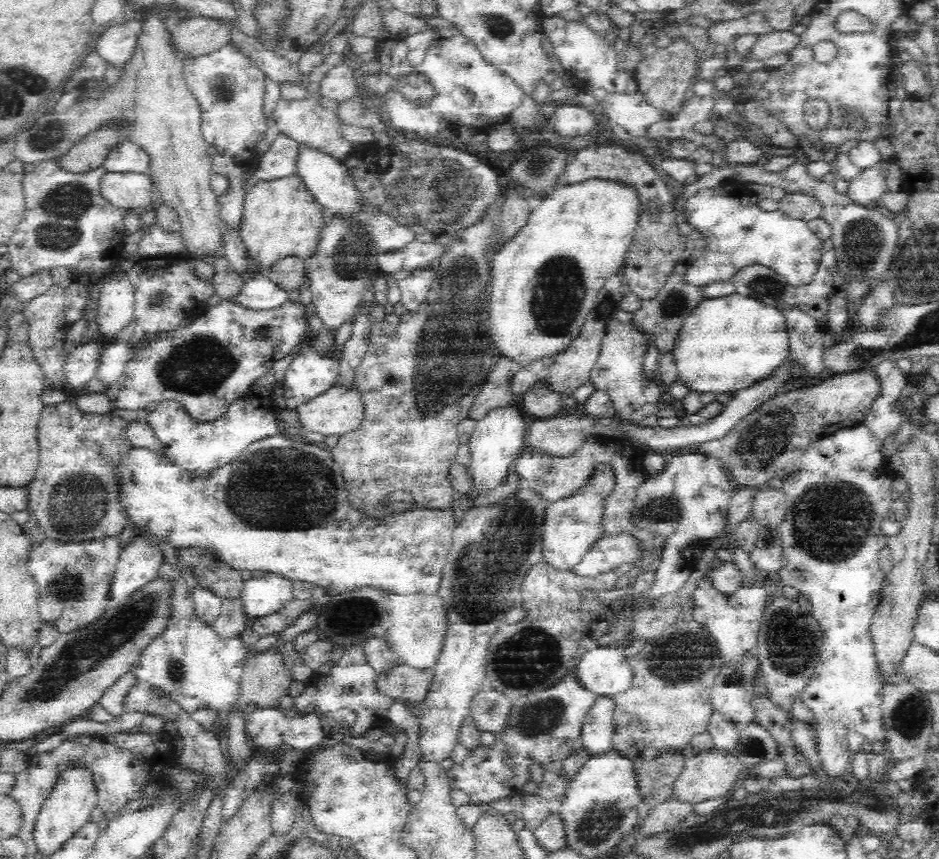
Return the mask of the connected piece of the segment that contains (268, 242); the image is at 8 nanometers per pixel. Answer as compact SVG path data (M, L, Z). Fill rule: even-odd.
M286 176L270 182L258 181L248 187L243 196L239 235L245 246L246 259L262 274L287 257L306 261L314 254L319 241L319 230L325 223L323 210L296 176Z

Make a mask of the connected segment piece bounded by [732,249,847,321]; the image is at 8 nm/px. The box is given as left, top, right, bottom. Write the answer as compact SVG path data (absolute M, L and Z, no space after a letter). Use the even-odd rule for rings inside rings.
M834 249L826 250L821 257L821 262L816 274L814 274L811 284L792 287L787 284L786 278L774 272L774 270L754 265L739 271L732 282L736 284L736 292L747 298L754 298L758 302L772 306L776 309L796 308L808 314L816 321L820 321L828 311L830 305L830 296L836 292L847 290L847 277L841 274L836 251Z

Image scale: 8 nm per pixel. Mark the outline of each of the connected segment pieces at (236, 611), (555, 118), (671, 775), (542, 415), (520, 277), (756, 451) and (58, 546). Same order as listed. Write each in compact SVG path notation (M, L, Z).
M221 599L220 614L212 627L221 637L238 637L248 628L248 623L240 599Z
M574 102L558 104L556 110L550 116L550 122L554 132L558 136L584 136L596 126L594 116L589 108L581 107Z
M666 753L658 759L640 764L635 770L640 797L649 798L660 788L673 786L684 764L685 759L680 753Z
M536 382L528 392L523 394L523 414L530 414L537 419L551 419L563 414L563 401L560 394L543 388L543 384Z
M598 179L558 186L535 203L527 223L522 228L519 228L514 236L497 246L496 253L491 260L491 282L488 290L490 312L487 315L490 315L490 339L496 349L499 350L500 356L513 360L513 362L517 362L521 366L543 358L553 358L570 347L570 344L578 338L578 334L582 331L586 318L590 315L590 312L593 312L598 292L612 276L620 275L621 273L622 264L626 259L626 252L628 252L631 240L634 238L639 208L638 197L633 188L623 186L618 182L611 182L611 180Z
M874 371L836 374L816 385L790 390L764 402L755 412L740 419L722 438L699 446L702 454L718 457L725 470L741 487L765 486L767 481L785 479L798 470L801 456L810 444L838 429L857 427L878 398L879 384Z
M118 535L78 543L58 543L58 540L45 538L35 544L28 568L38 583L40 619L56 623L60 634L98 620L110 605L107 592L122 552Z

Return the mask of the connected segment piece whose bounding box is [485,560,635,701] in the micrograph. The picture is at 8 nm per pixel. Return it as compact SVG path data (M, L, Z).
M542 560L534 564L521 584L520 597L526 616L514 625L503 622L490 641L486 685L513 701L562 682L579 661L576 650L581 646L580 640L590 634L590 624L600 622L608 609L594 594L616 589L616 580L634 565L635 561L628 562L606 574L582 578L572 571L555 570Z

